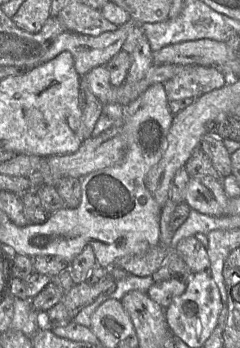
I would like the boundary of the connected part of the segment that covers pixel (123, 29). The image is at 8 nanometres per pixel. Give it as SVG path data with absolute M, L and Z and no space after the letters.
M130 19L118 26L115 31L104 32L98 36L64 31L58 35L41 58L46 63L61 52L68 51L73 55L74 66L80 76L98 66L105 66L113 56L122 50L122 46L137 23Z

